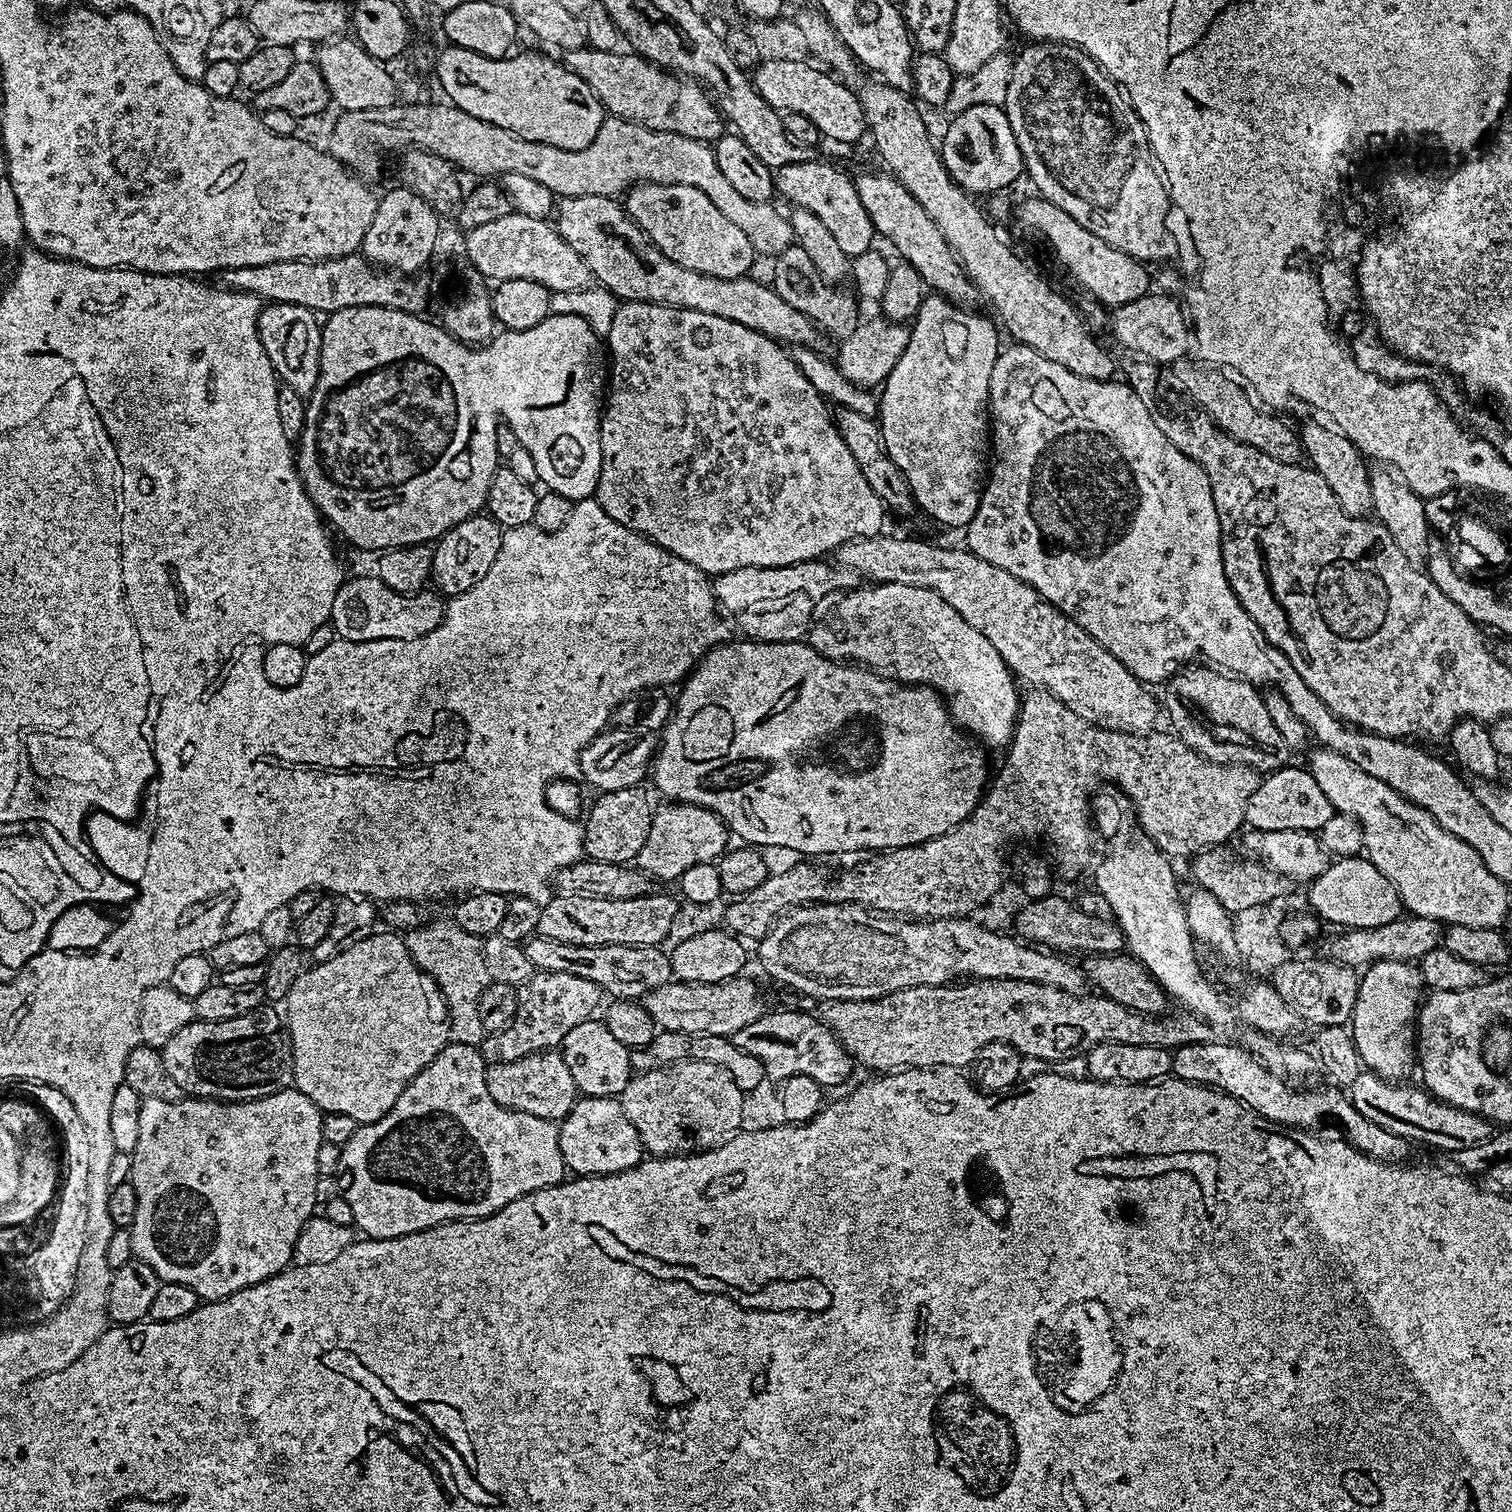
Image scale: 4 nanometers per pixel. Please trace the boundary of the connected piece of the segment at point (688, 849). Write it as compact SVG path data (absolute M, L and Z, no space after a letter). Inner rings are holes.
M668 802L658 808L650 838L638 860L649 876L675 881L690 866L707 864L723 856L730 844L728 836L730 829L717 812L698 804Z

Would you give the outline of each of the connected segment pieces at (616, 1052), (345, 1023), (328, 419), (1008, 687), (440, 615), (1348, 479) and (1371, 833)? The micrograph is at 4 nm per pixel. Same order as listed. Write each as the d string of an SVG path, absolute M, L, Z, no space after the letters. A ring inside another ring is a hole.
M593 1018L574 1026L574 1030L566 1034L562 1051L566 1066L570 1066L570 1075L574 1077L577 1093L619 1097L634 1075L628 1057L630 1050L622 1046L622 1042L618 1042L610 1030L606 1030L603 1019Z
M383 930L367 936L362 942L354 942L342 954L330 958L321 964L313 963L312 969L304 970L293 983L292 989L286 999L288 1016L286 1012L286 1035L290 1041L292 1053L292 1078L294 1086L306 1098L316 1103L316 1107L325 1113L338 1113L349 1115L356 1120L357 1125L369 1124L378 1118L382 1118L398 1102L402 1090L412 1083L412 1079L428 1065L431 1060L450 1043L448 1031L448 1008L444 1005L444 995L440 993L440 987L427 973L421 971L414 958L409 954L405 941L395 931Z
M354 306L353 308L339 308L338 311L331 313L323 321L322 327L324 337L322 338L322 362L320 363L320 377L316 383L316 388L312 392L310 399L307 401L306 407L309 417L316 416L316 452L312 448L299 449L298 452L298 471L300 480L304 484L304 489L308 491L308 497L312 500L316 511L329 525L333 524L350 543L356 548L376 548L375 550L391 550L393 548L405 548L408 544L426 544L435 541L437 538L449 532L458 522L462 522L468 516L475 516L488 503L488 491L490 490L490 482L492 481L492 473L498 467L498 457L496 453L496 426L498 417L496 415L501 412L503 423L509 424L517 432L520 439L520 447L530 450L530 454L534 458L534 462L538 466L538 474L540 480L543 481L551 491L562 494L566 498L570 498L573 502L578 500L586 500L596 495L596 487L600 481L600 472L604 469L604 451L600 445L600 433L602 431L602 403L600 399L606 396L606 352L602 347L601 337L596 335L595 329L591 327L581 316L574 314L550 314L542 322L538 322L538 326L534 326L530 330L518 330L517 332L501 331L499 334L493 335L492 339L487 341L486 346L469 346L462 340L456 339L449 332L444 331L439 323L431 324L425 317L420 314L410 312L399 312L396 308L379 308L378 306Z
M873 583L868 587L872 588L861 586L849 591L839 601L840 609L833 620L825 624L813 623L810 633L812 647L830 660L855 662L869 670L887 674L901 684L919 684L936 689L965 733L971 734L989 749L1007 749L1016 731L1016 721L1020 718L1022 696L1016 693L1017 681L998 650L994 650L987 638L974 630L974 626L970 626L970 622L966 622L966 618L962 618L962 614L958 614L958 610L954 610L954 606L950 606L950 602L946 602L934 590L905 584Z
M375 574L369 576L356 576L345 579L340 585L338 594L334 594L334 606L332 607L332 618L330 623L336 628L339 639L350 642L370 642L374 639L416 639L430 634L444 621L444 609L446 600L439 591L421 590L414 593L395 592L382 582Z
M1308 420L1304 425L1299 425L1300 442L1304 445L1311 467L1320 472L1322 478L1326 478L1330 490L1334 490L1340 505L1347 510L1348 515L1363 517L1373 511L1372 487L1368 481L1369 465L1364 465L1366 457L1354 441L1335 427L1332 428L1327 428L1316 420Z
M1317 747L1307 767L1322 786L1336 812L1353 816L1364 827L1368 859L1396 885L1403 907L1411 915L1439 920L1445 925L1500 928L1508 916L1509 885L1490 871L1466 842L1450 834L1424 808L1401 796L1386 782L1366 774L1338 752Z

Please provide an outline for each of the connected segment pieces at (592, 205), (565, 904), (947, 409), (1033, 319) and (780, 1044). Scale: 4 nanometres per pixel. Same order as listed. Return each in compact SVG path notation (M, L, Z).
M570 196L561 199L558 204L560 237L570 242L570 246L574 246L574 250L578 250L582 258L586 258L586 266L590 266L593 277L613 296L621 301L641 300L647 304L665 304L671 308L689 308L706 314L718 314L722 318L730 318L742 326L758 330L763 336L770 336L777 342L786 340L791 346L815 345L817 325L813 324L806 313L799 312L794 306L790 306L790 302L783 300L776 293L775 287L768 285L767 288L766 285L752 280L753 278L723 280L686 270L686 266L666 258L666 254L658 250L656 243L632 221L627 211L616 204L619 203L611 196Z
M556 894L541 907L536 932L554 942L570 942L578 946L650 946L663 945L664 939L672 932L676 924L676 915L680 912L681 901L675 895L656 896L649 894L638 898L594 898L593 896L565 896Z
M931 294L925 300L925 304L920 308L914 319L915 328L911 331L909 344L904 351L902 358L894 366L894 370L888 375L887 380L882 385L882 391L878 396L878 421L885 435L885 442L888 455L891 457L908 478L908 483L914 491L917 503L933 516L940 524L949 524L952 528L963 529L976 516L980 509L980 498L982 495L982 485L986 480L986 464L984 459L990 456L990 393L996 375L997 364L1002 351L1000 336L996 333L996 328L984 316L978 313L965 310L957 306L953 301L940 294Z
M886 83L864 84L858 88L860 104L864 107L864 115L868 119L870 136L876 139L876 148L884 159L883 167L899 180L902 186L918 201L934 218L938 230L942 230L952 251L956 253L968 277L981 293L992 299L1008 332L1016 344L1025 344L1028 348L1038 350L1050 362L1058 362L1066 370L1091 380L1110 380L1117 374L1116 364L1112 356L1092 337L1084 316L1059 292L1044 276L1039 276L1022 257L1016 253L1012 245L1012 236L1003 228L1003 223L997 222L987 211L984 212L975 204L973 197L965 192L959 184L952 181L952 175L946 170L941 149L932 145L932 136L928 133L928 124L920 117L920 112L907 100L905 93L898 88L892 88Z
M768 1010L763 1016L750 1022L750 1026L742 1026L742 1030L738 1030L730 1038L734 1042L734 1046L746 1050L746 1054L754 1054L754 1058L758 1058L762 1062L765 1077L773 1082L782 1082L791 1076L806 1074L810 1078L814 1078L814 1082L818 1082L826 1090L832 1090L839 1084L846 1083L852 1076L852 1068L854 1069L854 1061L852 1055L848 1053L848 1048L819 1015L811 1016L808 1012L772 1012L772 1010Z

